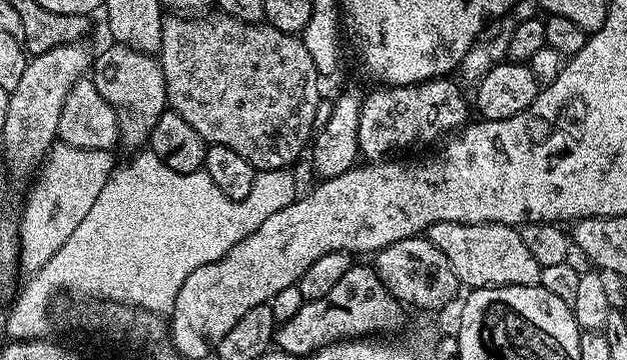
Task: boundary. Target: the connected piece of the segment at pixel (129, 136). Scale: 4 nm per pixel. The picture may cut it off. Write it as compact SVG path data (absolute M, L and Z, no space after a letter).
M108 44L101 54L95 55L94 81L102 100L106 100L106 104L114 108L114 116L118 116L120 142L136 146L132 148L143 147L154 124L158 124L165 110L169 109L166 76L160 67L159 57L143 54L129 46Z

